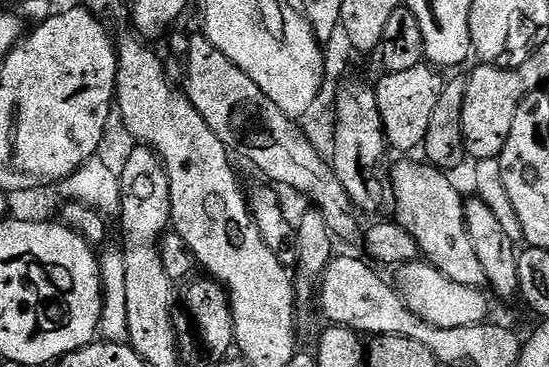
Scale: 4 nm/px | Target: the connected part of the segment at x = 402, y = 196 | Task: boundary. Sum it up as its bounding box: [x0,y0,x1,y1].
[389,162,486,289]

